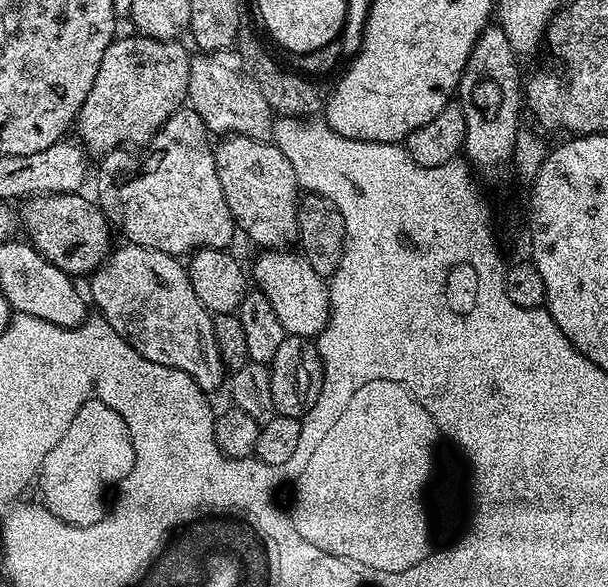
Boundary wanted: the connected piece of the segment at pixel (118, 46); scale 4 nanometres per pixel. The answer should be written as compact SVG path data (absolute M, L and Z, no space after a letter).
M141 33L133 34L126 35L123 39L122 36L115 38L114 42L108 45L108 49L104 49L96 81L92 89L88 89L88 97L84 97L84 105L78 110L77 138L91 156L108 155L130 145L126 143L149 144L154 134L166 124L168 117L172 117L172 113L176 113L187 102L191 52L186 52L182 41L149 39Z

